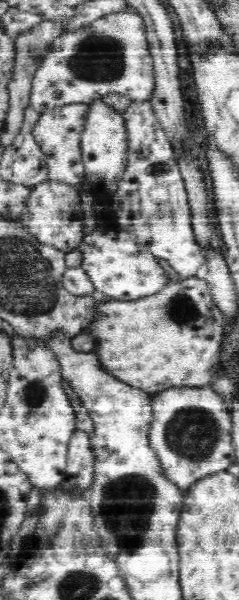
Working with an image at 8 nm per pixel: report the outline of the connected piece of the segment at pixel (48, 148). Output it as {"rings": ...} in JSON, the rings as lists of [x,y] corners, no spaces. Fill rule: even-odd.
{"rings":[[[75,103],[39,114],[33,129],[33,136],[43,152],[48,168],[48,176],[53,180],[64,180],[69,184],[80,185],[84,179],[84,166],[81,154],[81,135],[88,123],[90,103]]]}

